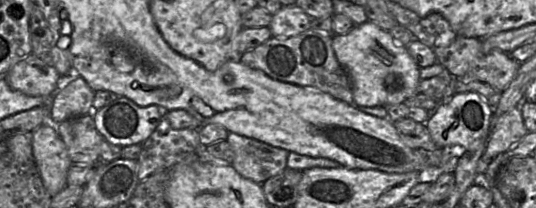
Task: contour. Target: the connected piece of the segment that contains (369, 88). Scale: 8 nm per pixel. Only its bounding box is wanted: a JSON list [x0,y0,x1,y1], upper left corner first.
[332,20,420,107]

